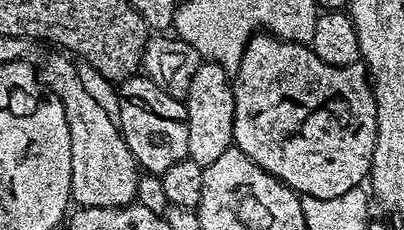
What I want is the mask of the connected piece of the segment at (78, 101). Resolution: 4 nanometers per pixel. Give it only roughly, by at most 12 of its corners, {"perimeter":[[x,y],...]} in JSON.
{"perimeter":[[62,54],[46,78],[66,109],[79,207],[129,206],[140,167]]}

